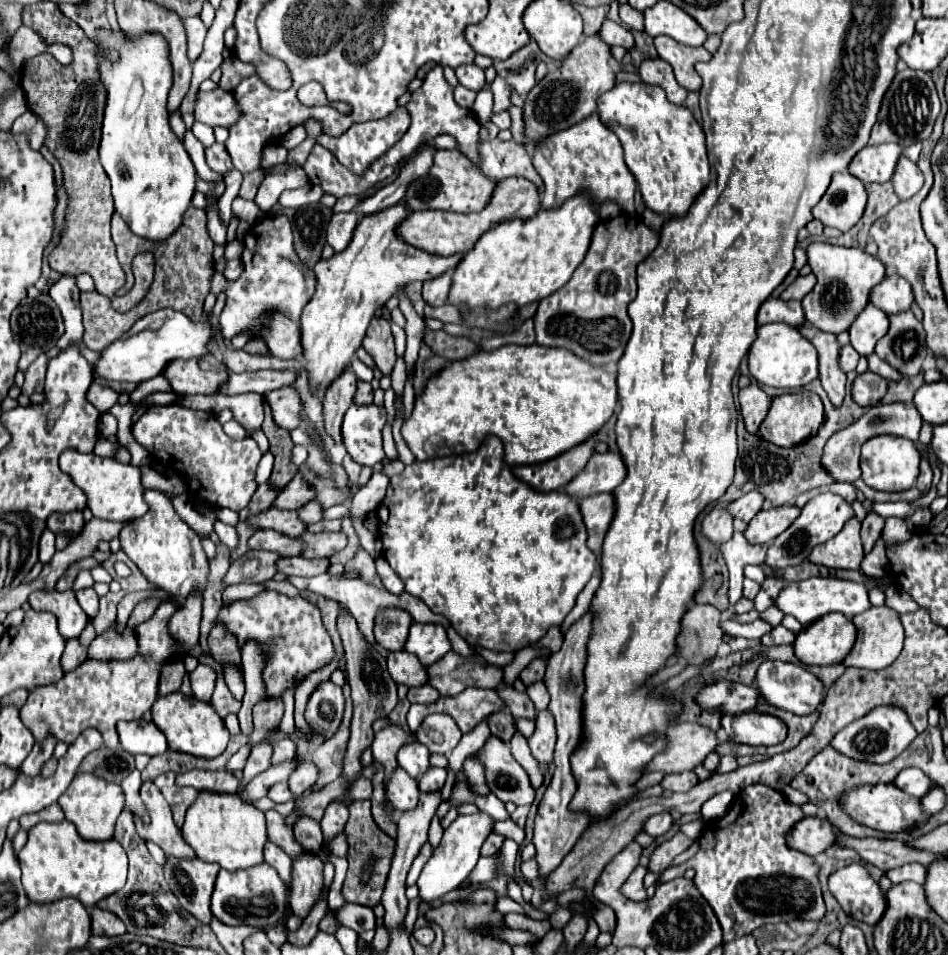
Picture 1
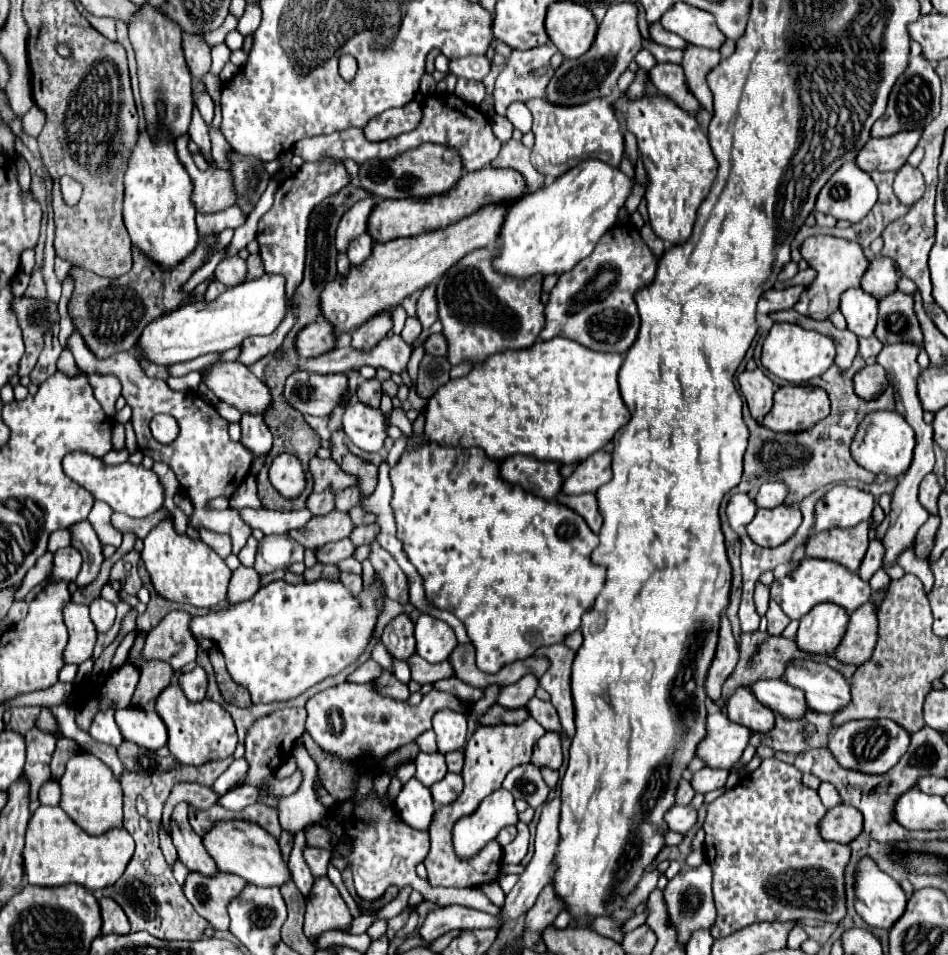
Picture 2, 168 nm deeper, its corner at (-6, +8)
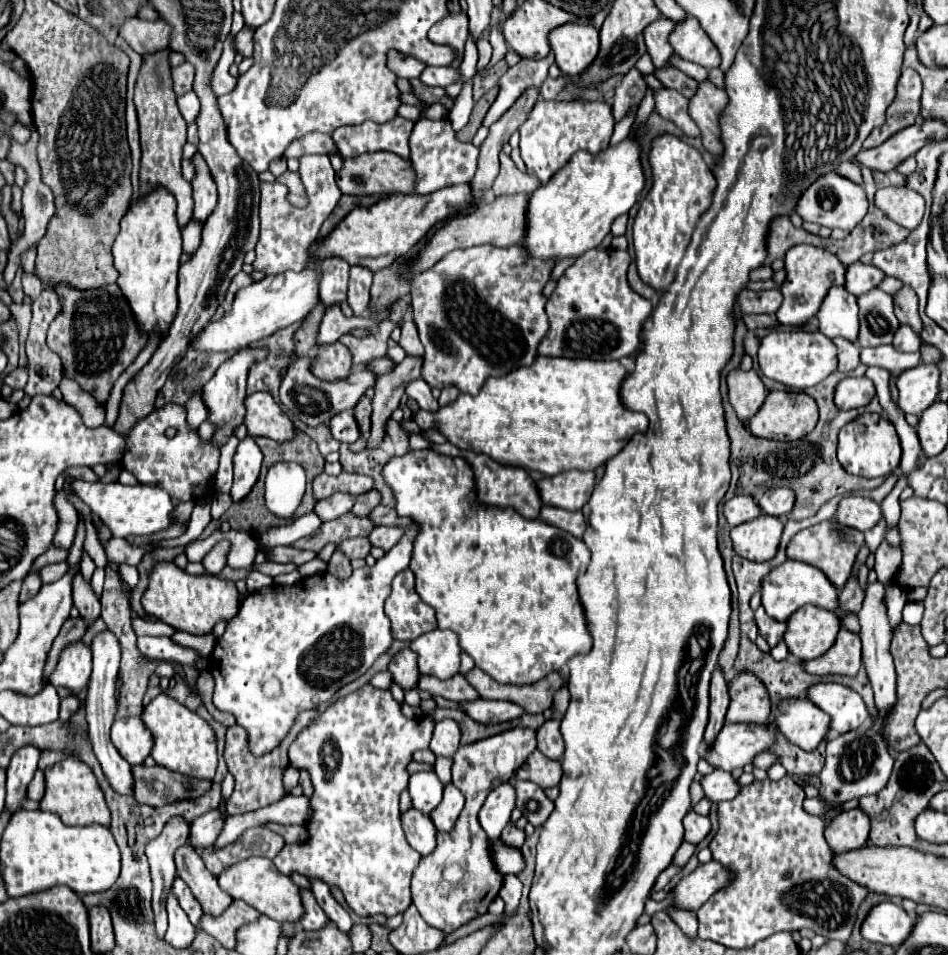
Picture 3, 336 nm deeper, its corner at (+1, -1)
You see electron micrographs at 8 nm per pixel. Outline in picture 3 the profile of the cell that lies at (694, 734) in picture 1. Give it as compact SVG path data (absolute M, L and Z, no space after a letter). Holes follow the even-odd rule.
M725 724L723 730L719 732L715 744L707 750L705 758L721 770L735 770L743 768L745 764L751 764L753 758L765 750L769 750L777 740L777 728L769 724Z

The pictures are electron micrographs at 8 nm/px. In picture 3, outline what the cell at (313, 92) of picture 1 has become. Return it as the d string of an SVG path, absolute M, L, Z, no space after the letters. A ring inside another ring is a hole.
M391 118L389 122L363 122L357 126L341 126L335 130L335 142L343 158L353 158L365 152L389 150L409 160L409 134L413 122L405 118Z

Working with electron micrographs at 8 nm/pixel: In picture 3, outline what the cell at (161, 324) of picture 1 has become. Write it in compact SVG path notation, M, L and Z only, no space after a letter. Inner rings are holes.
M321 268L315 270L301 270L301 272L285 272L277 276L265 276L261 282L255 282L237 292L235 302L229 312L217 322L209 322L195 338L193 346L203 352L221 352L221 350L235 350L247 348L251 342L271 336L273 332L303 320L309 310L319 302L319 280Z

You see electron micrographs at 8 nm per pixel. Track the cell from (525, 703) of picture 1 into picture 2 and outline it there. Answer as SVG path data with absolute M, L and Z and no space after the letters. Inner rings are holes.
M534 697L532 701L528 701L526 709L528 709L530 717L534 717L546 731L562 733L560 721L558 721L558 715L556 715L556 709L552 707L552 703L546 703L546 701L540 701L538 697Z

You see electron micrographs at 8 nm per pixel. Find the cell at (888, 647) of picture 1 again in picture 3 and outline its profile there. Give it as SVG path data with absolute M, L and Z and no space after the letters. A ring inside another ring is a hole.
M843 628L839 630L831 650L827 650L821 658L803 662L803 666L807 674L815 676L827 676L827 674L855 676L861 666L861 640L857 634Z

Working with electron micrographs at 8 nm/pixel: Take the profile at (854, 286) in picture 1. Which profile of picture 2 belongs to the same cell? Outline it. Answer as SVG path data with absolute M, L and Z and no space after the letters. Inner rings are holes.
M814 235L808 237L802 243L802 257L808 261L810 267L814 267L818 271L818 277L812 281L812 285L808 285L804 289L804 293L800 295L800 301L796 303L796 311L804 317L812 317L812 319L828 319L832 313L838 311L840 305L840 297L846 289L852 287L860 287L860 277L864 277L870 261L864 255L864 249L852 241L844 241L832 235Z

